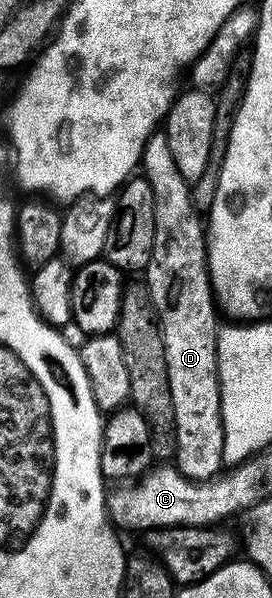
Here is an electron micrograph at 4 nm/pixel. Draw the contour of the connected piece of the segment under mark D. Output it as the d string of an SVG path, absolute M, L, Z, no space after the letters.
M162 133L151 135L144 146L142 178L154 189L154 253L143 272L152 304L160 316L160 332L166 349L166 377L170 381L170 401L174 401L176 449L174 466L188 479L203 481L221 474L224 461L224 422L220 408L220 362L218 361L218 304L212 294L212 278L208 272L208 240L206 223L192 204L189 180L178 173L178 165L170 154L170 141Z

